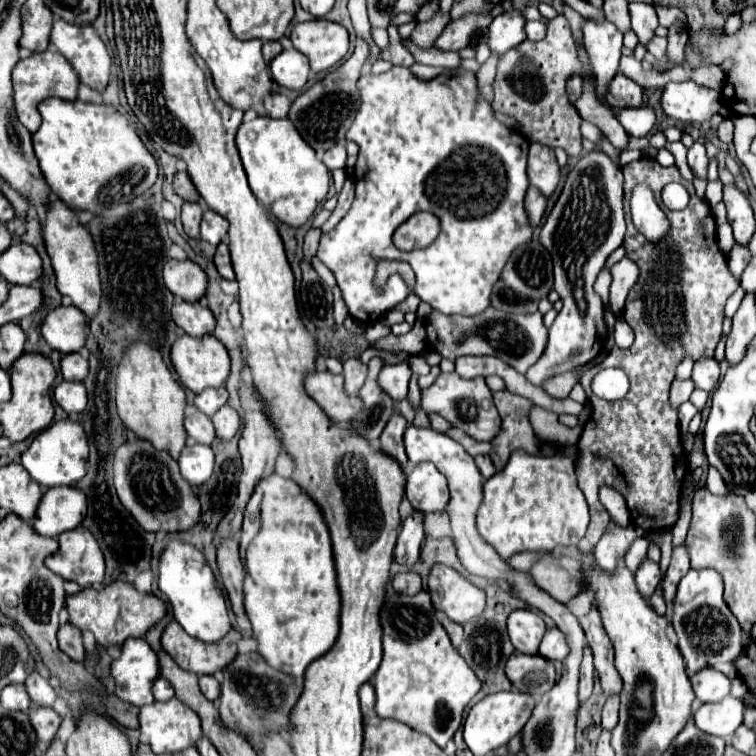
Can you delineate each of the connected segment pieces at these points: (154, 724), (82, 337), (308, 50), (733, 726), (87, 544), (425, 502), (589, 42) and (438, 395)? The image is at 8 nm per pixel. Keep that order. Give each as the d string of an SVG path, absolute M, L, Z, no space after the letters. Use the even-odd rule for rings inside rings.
M172 697L166 703L154 701L152 705L144 705L140 709L140 733L150 743L154 753L170 753L170 755L196 745L196 741L202 737L200 717L176 697Z
M60 305L48 313L42 325L42 337L52 349L64 355L74 353L86 345L86 325L88 319L78 307Z
M326 19L296 23L290 39L308 57L314 73L334 67L348 53L348 31Z
M728 695L718 703L700 705L700 709L694 713L694 725L708 735L718 735L730 741L734 731L742 725L742 715L744 703Z
M76 529L58 537L58 551L46 557L46 567L66 581L80 583L82 587L98 587L104 579L104 555L88 529Z
M420 463L408 475L406 497L416 511L442 511L450 499L446 477L432 463Z
M584 21L584 47L590 57L590 65L596 79L596 93L602 101L606 101L608 85L612 77L618 73L620 49L622 49L622 33L608 21L592 23Z
M456 371L454 373L440 373L438 379L422 391L422 409L430 413L442 415L452 427L462 429L466 435L474 437L476 441L490 441L500 429L500 417L492 403L492 391L488 389L484 377L462 379ZM490 397L490 405L488 405Z

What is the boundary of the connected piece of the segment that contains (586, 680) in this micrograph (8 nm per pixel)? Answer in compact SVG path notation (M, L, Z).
M584 649L584 659L580 667L580 701L586 701L592 695L594 687L594 665L592 665L592 651Z

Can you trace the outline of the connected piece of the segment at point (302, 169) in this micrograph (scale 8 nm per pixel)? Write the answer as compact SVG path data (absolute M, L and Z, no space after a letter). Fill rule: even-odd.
M256 117L240 125L236 145L256 199L270 207L278 221L294 229L304 225L316 211L318 203L326 199L330 171L320 159L316 159L314 149L300 137L300 133L296 133L296 127L288 119Z

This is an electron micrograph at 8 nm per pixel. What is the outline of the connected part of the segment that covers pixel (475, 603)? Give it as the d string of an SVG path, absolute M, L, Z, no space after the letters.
M440 563L430 569L428 593L434 609L444 611L454 623L460 625L472 617L478 617L486 605L486 595L482 589L464 579L456 569Z

